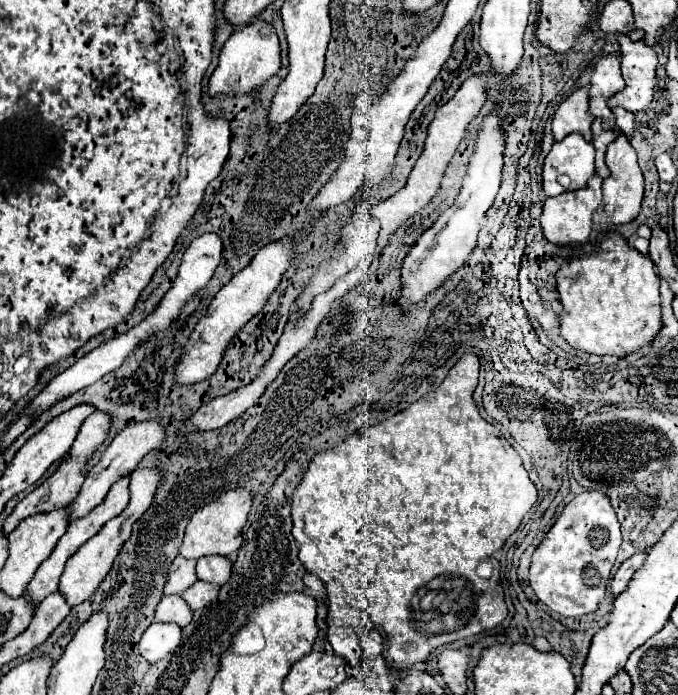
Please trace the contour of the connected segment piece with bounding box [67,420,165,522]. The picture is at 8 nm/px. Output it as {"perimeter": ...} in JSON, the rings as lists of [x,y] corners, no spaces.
{"perimeter":[[[155,420],[155,422],[133,424],[133,426],[127,426],[125,430],[121,430],[121,432],[113,438],[113,442],[109,444],[109,448],[103,452],[101,460],[89,470],[89,474],[87,474],[87,478],[85,478],[85,482],[83,482],[79,494],[77,494],[77,498],[67,506],[67,510],[69,510],[69,522],[79,520],[79,518],[85,518],[95,506],[99,506],[99,502],[103,502],[103,498],[107,496],[109,488],[111,488],[119,478],[129,476],[129,474],[137,468],[137,464],[141,462],[141,458],[143,458],[149,450],[161,446],[163,440],[165,440],[165,432],[163,432],[163,428],[161,428],[161,424],[159,424],[157,420]]]}

